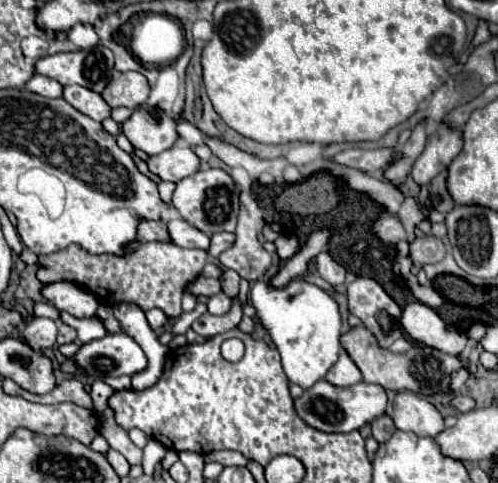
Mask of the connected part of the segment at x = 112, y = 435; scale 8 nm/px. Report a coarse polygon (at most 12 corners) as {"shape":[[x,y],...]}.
{"shape":[[110,409],[102,423],[102,435],[110,447],[128,459],[142,463],[142,449],[116,425]]}

